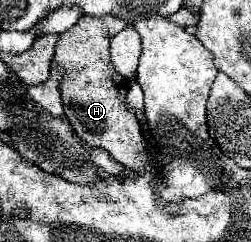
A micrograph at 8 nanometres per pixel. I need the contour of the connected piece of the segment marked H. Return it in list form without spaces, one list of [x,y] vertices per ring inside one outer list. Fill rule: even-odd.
[[[83,16],[67,32],[59,34],[55,48],[55,62],[63,68],[61,98],[65,116],[69,118],[77,136],[91,148],[107,150],[119,164],[139,174],[149,170],[149,150],[143,128],[137,116],[127,106],[125,78],[113,68],[109,56],[109,42],[115,34],[127,28],[123,18],[115,16]]]

